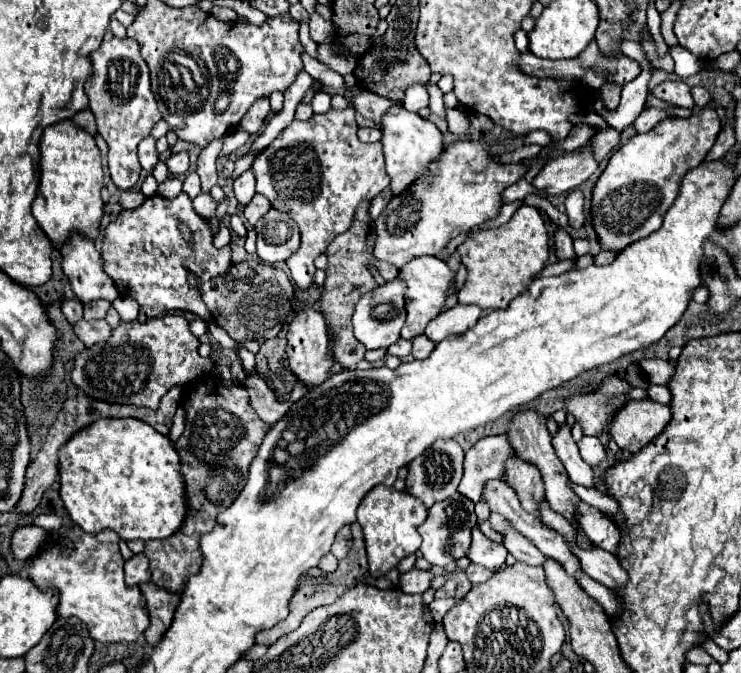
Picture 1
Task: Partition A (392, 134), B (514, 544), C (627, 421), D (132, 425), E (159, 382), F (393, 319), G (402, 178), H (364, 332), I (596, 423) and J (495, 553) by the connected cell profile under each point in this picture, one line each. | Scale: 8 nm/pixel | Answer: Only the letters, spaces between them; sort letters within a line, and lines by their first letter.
A G
B
C
D
E
F H
I
J

